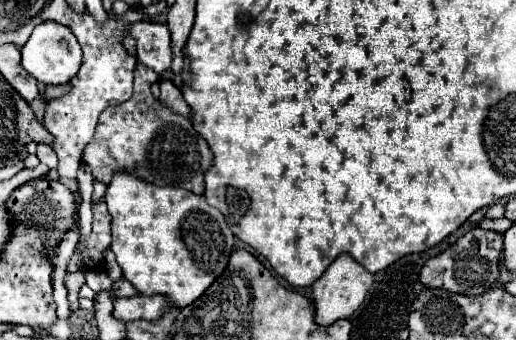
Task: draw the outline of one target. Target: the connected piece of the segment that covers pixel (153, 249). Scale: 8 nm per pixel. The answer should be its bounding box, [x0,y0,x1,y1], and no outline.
[105,174,235,308]

